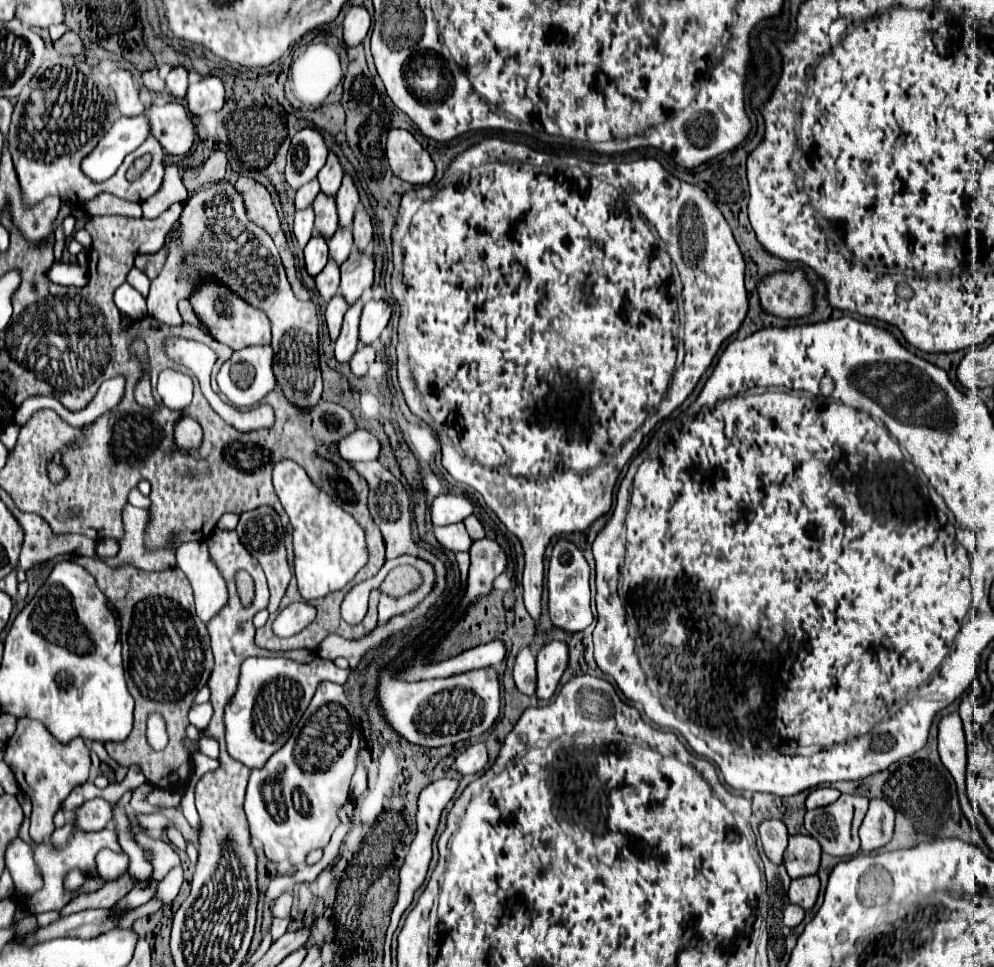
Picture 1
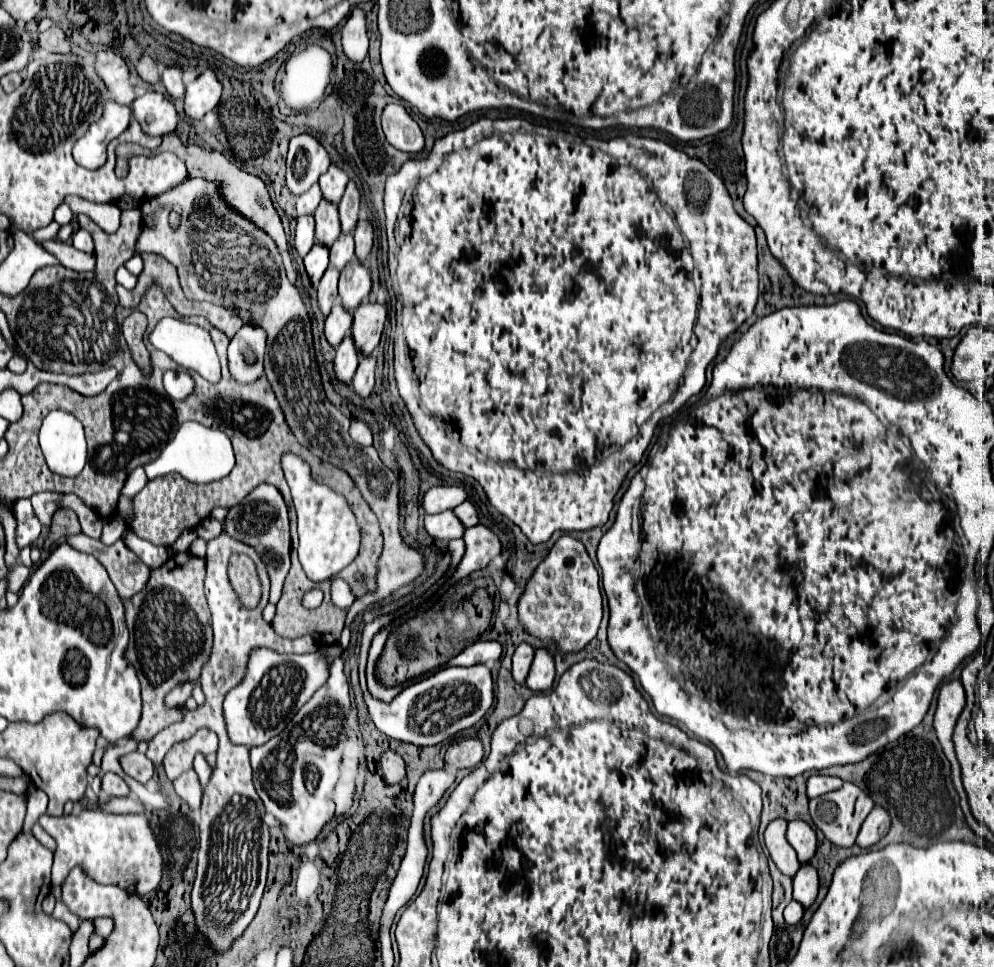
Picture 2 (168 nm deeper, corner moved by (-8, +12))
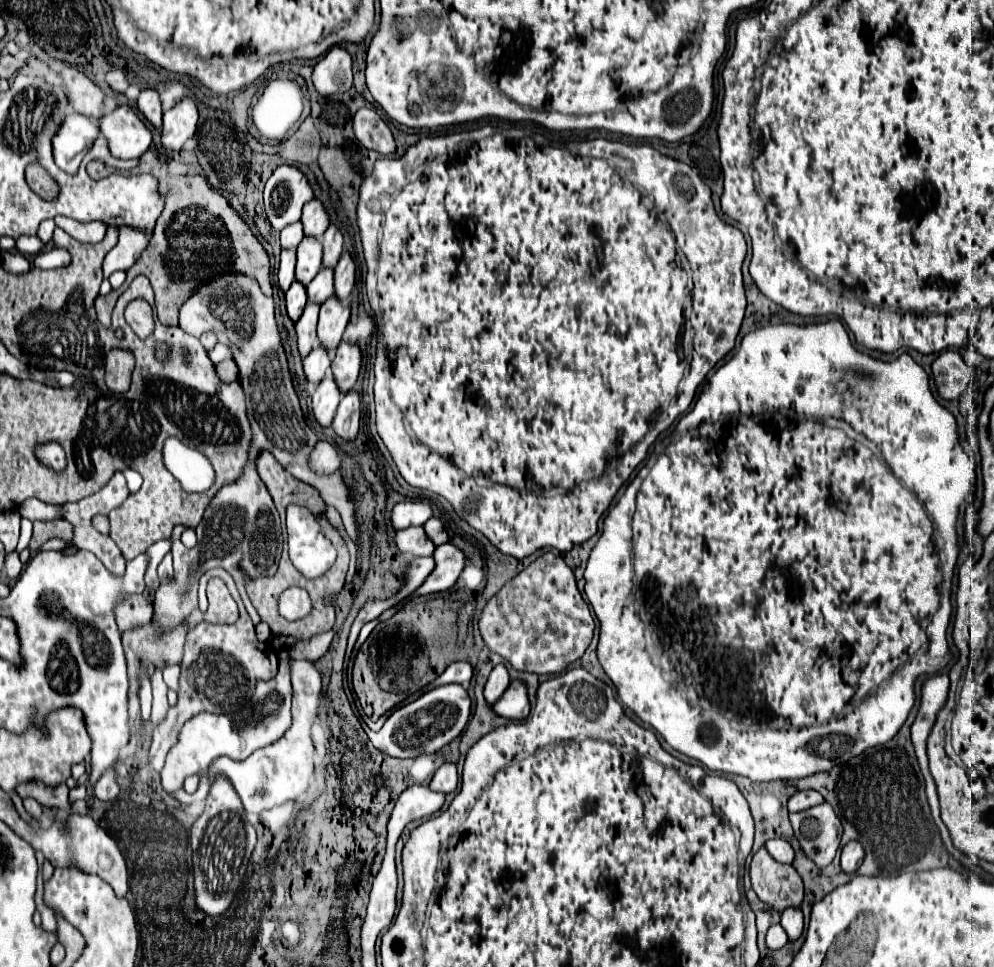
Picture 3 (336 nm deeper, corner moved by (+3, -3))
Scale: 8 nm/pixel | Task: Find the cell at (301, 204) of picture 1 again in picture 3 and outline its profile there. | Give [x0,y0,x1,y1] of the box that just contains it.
[280,221,304,249]

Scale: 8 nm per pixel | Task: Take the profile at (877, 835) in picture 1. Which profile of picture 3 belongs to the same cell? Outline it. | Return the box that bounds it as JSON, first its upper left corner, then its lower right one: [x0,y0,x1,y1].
[840,841,864,873]

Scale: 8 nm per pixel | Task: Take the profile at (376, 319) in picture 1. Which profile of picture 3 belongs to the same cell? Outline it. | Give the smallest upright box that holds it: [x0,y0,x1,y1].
[332,341,362,393]

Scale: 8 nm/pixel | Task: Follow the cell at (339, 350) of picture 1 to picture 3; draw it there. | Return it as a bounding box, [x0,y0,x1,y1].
[312,375,340,427]

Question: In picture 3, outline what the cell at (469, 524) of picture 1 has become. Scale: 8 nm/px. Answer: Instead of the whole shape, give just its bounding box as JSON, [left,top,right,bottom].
[422,517,448,545]

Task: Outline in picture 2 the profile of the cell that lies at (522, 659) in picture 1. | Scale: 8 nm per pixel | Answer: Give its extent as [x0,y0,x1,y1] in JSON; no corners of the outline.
[513,644,535,684]

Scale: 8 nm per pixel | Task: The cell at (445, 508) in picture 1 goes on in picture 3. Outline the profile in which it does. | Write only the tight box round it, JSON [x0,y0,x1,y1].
[390,501,432,529]

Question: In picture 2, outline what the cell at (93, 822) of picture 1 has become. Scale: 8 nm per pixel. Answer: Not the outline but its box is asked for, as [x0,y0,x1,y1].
[101,772,129,798]

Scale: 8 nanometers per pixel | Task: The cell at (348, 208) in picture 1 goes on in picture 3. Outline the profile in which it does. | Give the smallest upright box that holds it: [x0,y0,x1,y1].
[322,225,342,269]

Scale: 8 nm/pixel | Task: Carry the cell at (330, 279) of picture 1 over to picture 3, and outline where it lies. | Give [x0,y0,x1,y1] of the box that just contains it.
[296,303,320,359]

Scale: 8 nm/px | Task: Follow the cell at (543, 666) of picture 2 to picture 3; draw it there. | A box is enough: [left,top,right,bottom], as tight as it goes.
[492,681,530,719]

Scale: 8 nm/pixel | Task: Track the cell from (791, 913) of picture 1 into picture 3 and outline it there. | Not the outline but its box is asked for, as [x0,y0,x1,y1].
[766,925,788,949]

